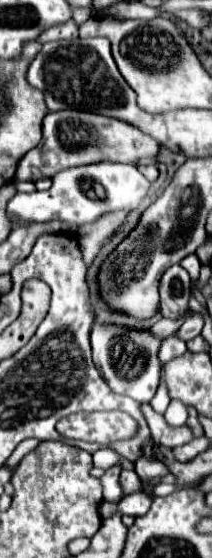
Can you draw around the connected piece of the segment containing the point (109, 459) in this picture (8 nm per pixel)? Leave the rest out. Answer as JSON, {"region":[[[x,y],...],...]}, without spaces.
{"region":[[[101,448],[93,454],[93,464],[99,466],[99,468],[113,468],[113,466],[121,466],[121,468],[127,468],[127,470],[133,470],[133,464],[127,460],[127,458],[119,458],[117,452],[113,450],[107,450],[107,448]]]}

